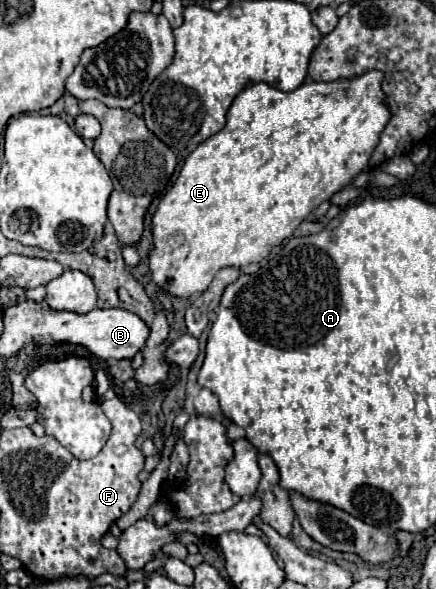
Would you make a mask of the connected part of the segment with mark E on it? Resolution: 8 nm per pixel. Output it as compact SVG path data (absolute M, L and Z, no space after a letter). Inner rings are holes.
M366 71L362 75L356 75L352 79L338 79L332 83L324 83L324 81L308 81L302 83L298 89L284 93L280 89L270 87L268 83L254 83L250 87L246 87L232 103L230 111L228 111L228 121L226 127L212 135L210 139L206 139L204 143L200 143L184 161L184 167L174 183L174 187L162 197L154 217L152 217L152 233L154 233L154 251L150 253L150 271L152 271L152 279L156 281L156 285L160 285L166 293L176 295L176 297L192 297L196 293L202 293L208 289L212 277L222 269L222 267L244 267L256 261L262 261L270 249L274 245L278 245L280 241L284 241L286 237L290 237L294 233L294 229L312 213L314 207L318 207L320 203L328 201L338 189L346 187L354 177L358 177L362 171L366 171L368 161L378 145L380 133L386 127L386 123L390 121L390 109L386 107L386 93L382 91L382 81L384 81L384 73L382 71Z

